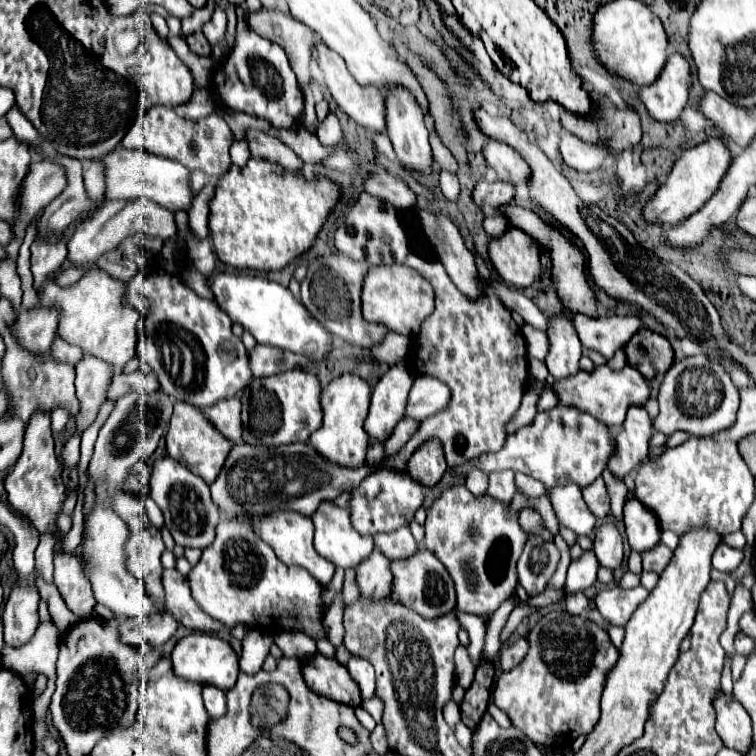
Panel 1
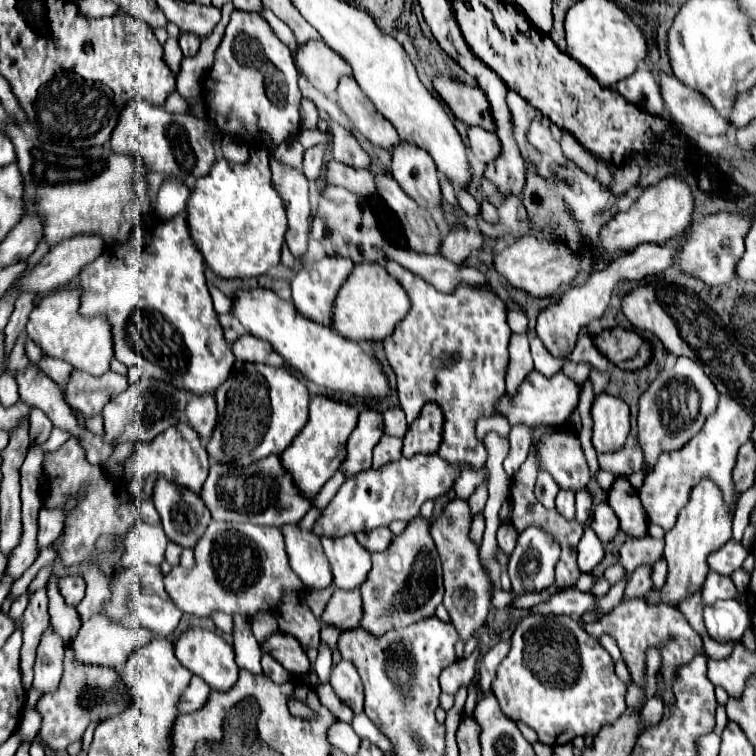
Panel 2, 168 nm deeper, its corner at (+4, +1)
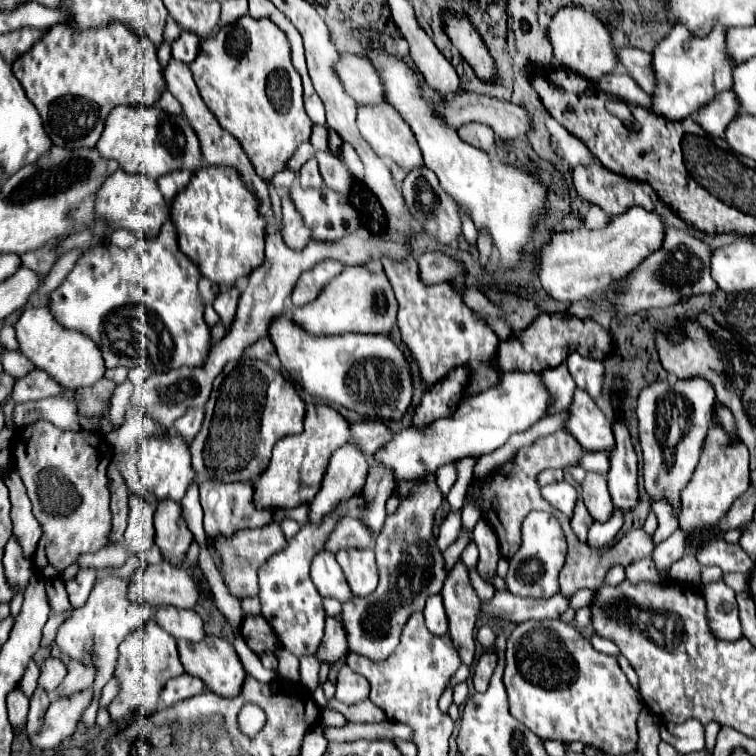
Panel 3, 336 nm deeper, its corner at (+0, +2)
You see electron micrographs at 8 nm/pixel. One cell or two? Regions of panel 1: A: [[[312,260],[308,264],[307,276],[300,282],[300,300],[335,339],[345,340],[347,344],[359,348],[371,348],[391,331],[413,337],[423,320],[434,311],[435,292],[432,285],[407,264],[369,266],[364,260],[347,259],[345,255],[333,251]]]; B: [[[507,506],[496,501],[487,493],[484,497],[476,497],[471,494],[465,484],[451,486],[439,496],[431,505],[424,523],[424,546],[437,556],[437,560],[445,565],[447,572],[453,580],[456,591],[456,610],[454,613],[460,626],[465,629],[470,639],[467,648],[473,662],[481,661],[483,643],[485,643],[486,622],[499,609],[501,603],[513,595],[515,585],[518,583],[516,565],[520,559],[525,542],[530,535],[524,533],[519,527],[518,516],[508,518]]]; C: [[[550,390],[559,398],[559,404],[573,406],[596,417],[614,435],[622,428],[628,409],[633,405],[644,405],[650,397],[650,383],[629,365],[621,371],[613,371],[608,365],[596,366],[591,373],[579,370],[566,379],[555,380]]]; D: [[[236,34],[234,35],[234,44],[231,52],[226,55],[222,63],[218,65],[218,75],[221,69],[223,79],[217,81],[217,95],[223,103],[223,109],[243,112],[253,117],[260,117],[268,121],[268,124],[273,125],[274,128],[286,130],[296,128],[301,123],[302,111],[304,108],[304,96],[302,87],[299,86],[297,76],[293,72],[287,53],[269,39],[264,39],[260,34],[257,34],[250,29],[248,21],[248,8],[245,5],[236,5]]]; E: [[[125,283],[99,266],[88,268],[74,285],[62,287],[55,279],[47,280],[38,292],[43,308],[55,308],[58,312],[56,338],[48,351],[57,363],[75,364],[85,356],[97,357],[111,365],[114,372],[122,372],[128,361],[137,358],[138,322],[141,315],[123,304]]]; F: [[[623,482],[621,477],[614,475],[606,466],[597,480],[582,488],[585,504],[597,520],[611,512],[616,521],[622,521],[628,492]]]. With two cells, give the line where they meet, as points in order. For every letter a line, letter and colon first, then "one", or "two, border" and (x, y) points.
A: two, border (370, 266), (364, 274), (362, 281), (360, 313), (369, 322), (382, 324), (388, 331)
B: two, border (456, 610), (476, 614), (486, 620)
C: one
D: one
E: two, border (56, 337), (60, 336), (70, 344), (74, 344), (86, 355)
F: two, border (601, 476), (608, 494), (610, 511)

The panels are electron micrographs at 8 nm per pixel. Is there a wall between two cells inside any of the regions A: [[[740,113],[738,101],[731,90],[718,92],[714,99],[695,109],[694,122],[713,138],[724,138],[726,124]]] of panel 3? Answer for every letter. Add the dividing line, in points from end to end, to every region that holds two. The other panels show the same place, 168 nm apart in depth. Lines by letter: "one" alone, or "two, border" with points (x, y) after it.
A: one

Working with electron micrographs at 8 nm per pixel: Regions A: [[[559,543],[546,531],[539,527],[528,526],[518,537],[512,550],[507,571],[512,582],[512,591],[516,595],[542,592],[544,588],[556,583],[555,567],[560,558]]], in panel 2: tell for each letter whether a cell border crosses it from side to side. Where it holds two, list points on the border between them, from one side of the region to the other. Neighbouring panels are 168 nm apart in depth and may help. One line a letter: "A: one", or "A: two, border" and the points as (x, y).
A: one

